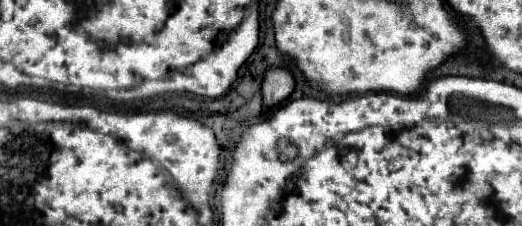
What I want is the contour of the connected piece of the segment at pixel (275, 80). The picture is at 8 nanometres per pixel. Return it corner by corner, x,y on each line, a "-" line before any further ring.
269,69
263,79
263,109
271,111
285,101
295,87
293,75
285,69

